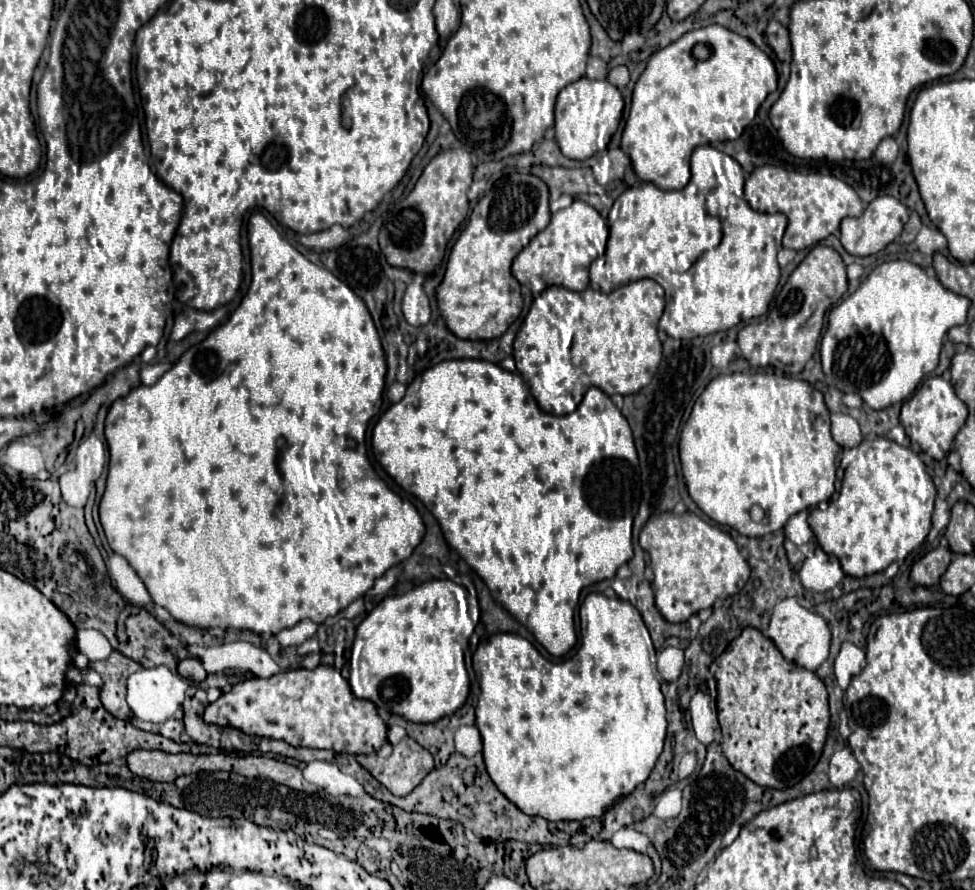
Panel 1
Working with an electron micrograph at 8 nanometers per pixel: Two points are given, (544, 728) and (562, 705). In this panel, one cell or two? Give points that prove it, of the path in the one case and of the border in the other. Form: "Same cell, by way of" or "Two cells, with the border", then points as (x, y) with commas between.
Same cell, by way of (555, 718)

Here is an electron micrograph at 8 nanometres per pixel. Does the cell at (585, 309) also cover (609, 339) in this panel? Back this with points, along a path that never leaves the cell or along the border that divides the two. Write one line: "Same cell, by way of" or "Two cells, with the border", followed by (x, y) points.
Same cell, by way of (600, 324), (611, 324)

